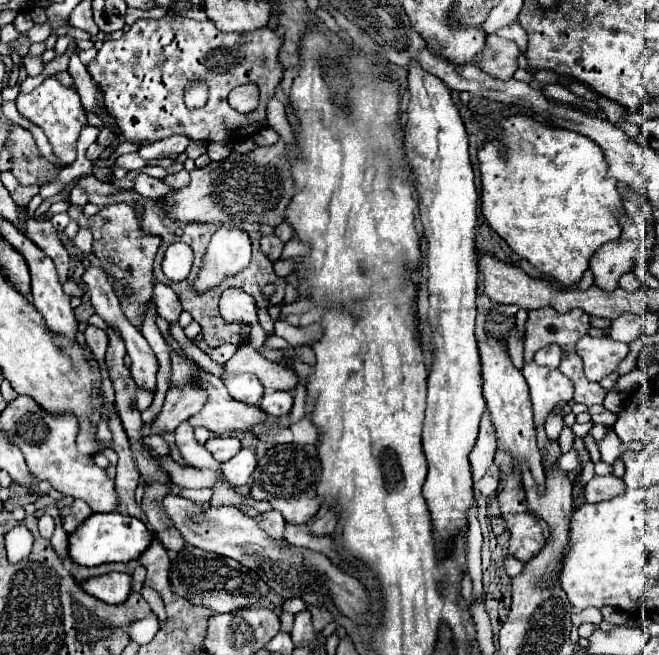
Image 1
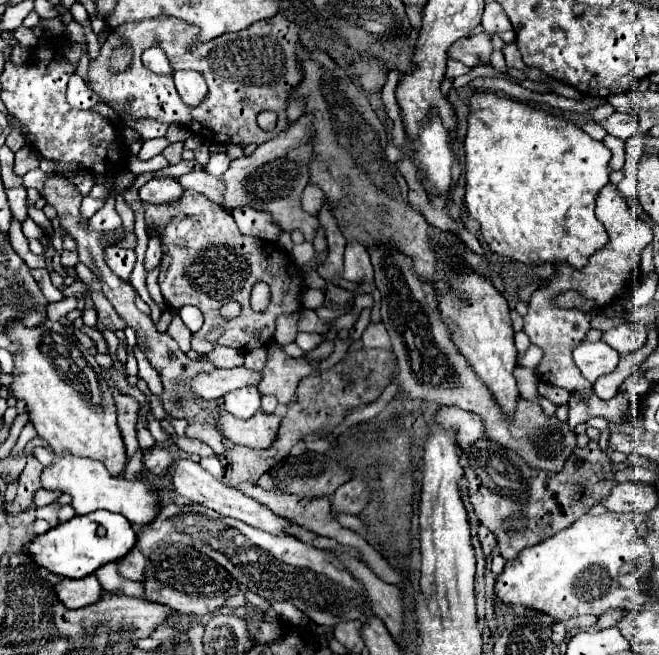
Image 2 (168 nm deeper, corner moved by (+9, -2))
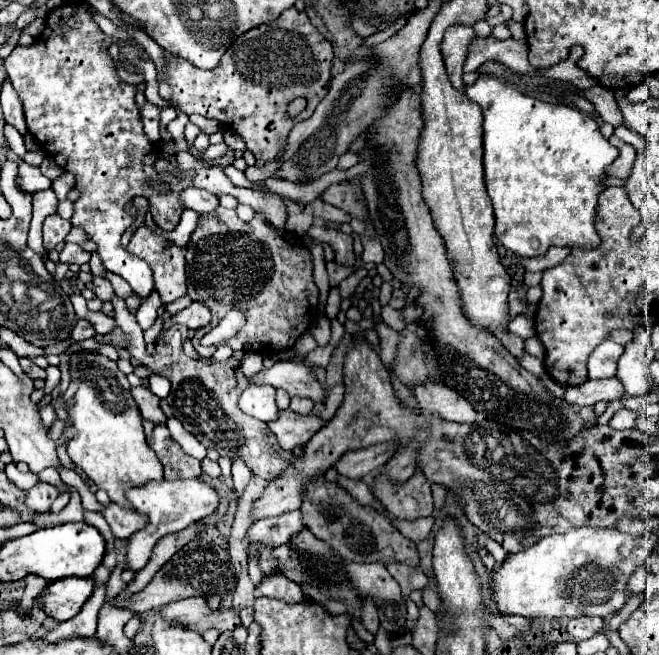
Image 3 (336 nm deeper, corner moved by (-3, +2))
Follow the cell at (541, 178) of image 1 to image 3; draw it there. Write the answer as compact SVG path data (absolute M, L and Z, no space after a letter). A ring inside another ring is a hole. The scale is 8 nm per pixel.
M480 76L472 86L466 86L466 96L476 102L482 108L484 118L484 138L486 138L486 160L484 160L484 182L486 182L486 190L488 196L492 200L494 206L494 218L496 218L496 238L500 240L500 244L504 244L508 250L512 250L514 254L522 256L522 258L532 258L532 256L540 256L544 254L550 246L568 246L568 248L598 248L600 246L600 236L596 232L596 210L598 210L598 196L600 192L606 188L602 182L608 178L606 168L616 160L618 150L600 134L598 124L592 116L586 116L582 112L578 112L576 108L570 108L566 104L550 104L532 96L524 96L518 88L514 88L512 84L508 84L506 80L494 78L494 76Z

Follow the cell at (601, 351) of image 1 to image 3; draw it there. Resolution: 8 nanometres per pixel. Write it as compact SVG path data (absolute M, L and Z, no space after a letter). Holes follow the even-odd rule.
M604 340L600 342L594 352L588 358L588 374L590 380L600 380L600 378L612 378L616 376L616 368L618 368L618 358L622 356L624 346L612 342L612 340Z

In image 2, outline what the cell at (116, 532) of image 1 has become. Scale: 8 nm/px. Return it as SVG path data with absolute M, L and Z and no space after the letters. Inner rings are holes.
M98 510L86 516L74 516L68 522L58 524L56 528L50 528L46 534L36 536L30 544L26 544L26 554L36 562L38 566L48 568L50 572L62 576L62 578L82 578L98 570L100 566L120 560L126 556L136 542L136 534L132 530L132 524L120 516L106 510Z

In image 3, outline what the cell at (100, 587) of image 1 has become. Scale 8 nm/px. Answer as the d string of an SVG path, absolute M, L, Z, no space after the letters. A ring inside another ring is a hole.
M60 578L56 582L50 582L48 590L42 594L42 598L34 600L34 606L42 608L48 616L52 616L58 622L70 620L80 612L84 602L94 592L94 580L88 578Z

